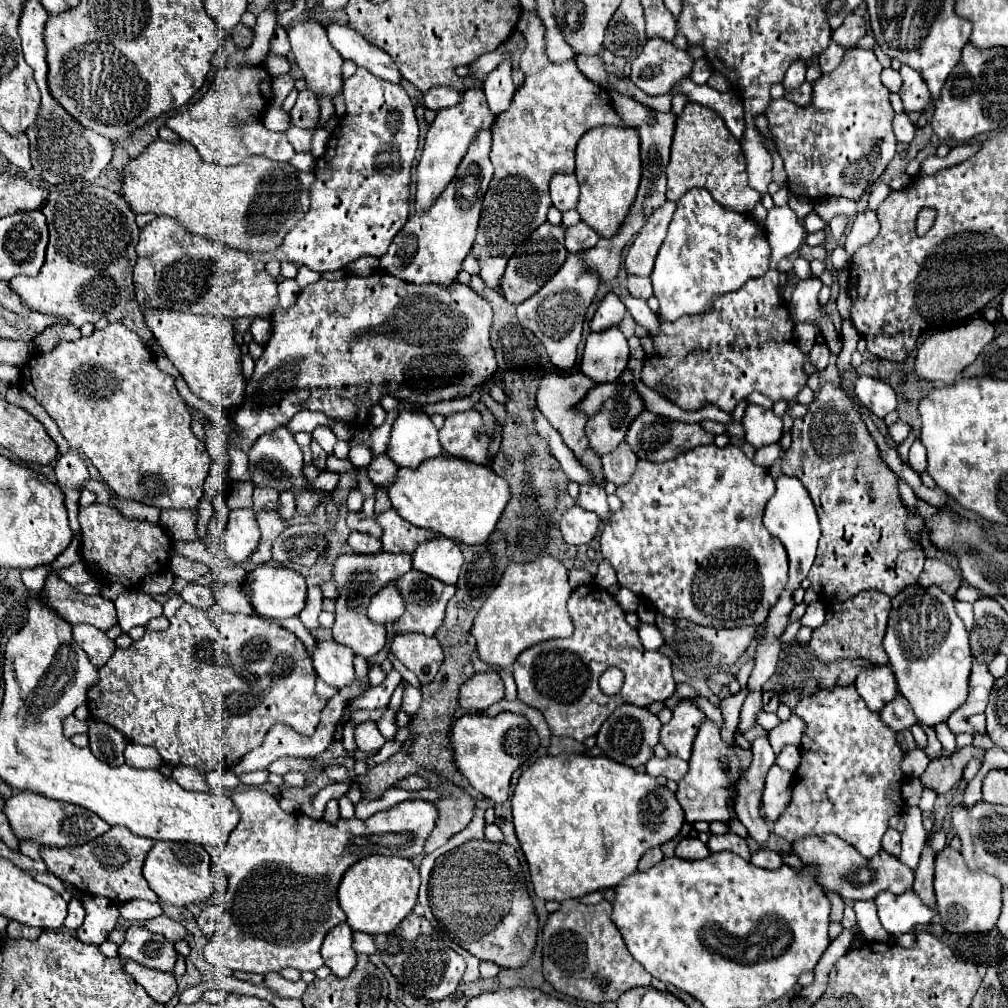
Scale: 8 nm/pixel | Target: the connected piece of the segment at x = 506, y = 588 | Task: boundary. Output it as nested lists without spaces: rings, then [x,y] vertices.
[[[552,556],[526,564],[510,564],[504,570],[500,584],[476,614],[470,630],[476,640],[480,660],[492,666],[510,668],[518,654],[526,648],[544,640],[572,636],[574,628],[566,610],[570,594],[572,588],[568,584],[568,570]]]

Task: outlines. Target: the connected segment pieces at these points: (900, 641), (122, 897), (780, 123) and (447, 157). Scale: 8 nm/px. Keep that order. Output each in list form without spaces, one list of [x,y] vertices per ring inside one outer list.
[[[914,584],[892,598],[884,650],[898,682],[900,694],[910,702],[918,722],[936,726],[960,708],[968,696],[968,676],[972,654],[968,632],[954,610],[954,598],[936,586],[920,588]]]
[[[112,826],[108,832],[98,836],[96,840],[74,846],[74,848],[42,848],[42,860],[46,862],[48,870],[74,884],[78,890],[88,894],[100,894],[110,898],[112,902],[128,902],[134,898],[142,898],[148,902],[158,902],[156,892],[148,886],[148,882],[142,876],[142,864],[146,854],[152,848],[150,838],[142,838],[132,834],[124,826]]]
[[[850,48],[840,66],[832,74],[822,74],[812,84],[812,102],[808,106],[790,104],[790,100],[772,100],[772,108],[766,112],[770,122],[776,150],[784,160],[788,174],[788,190],[796,196],[810,200],[826,196],[844,196],[848,200],[860,200],[860,196],[878,180],[892,156],[896,154],[896,136],[892,132],[894,110],[888,100],[888,88],[880,82],[882,66],[872,50]]]
[[[474,84],[472,90],[466,90],[458,106],[444,108],[436,114],[436,120],[428,128],[424,150],[416,166],[416,200],[414,200],[416,212],[424,212],[430,208],[430,204],[434,204],[434,200],[442,194],[442,190],[450,184],[452,176],[456,174],[456,168],[464,158],[464,152],[468,150],[468,144],[472,142],[476,130],[480,130],[482,124],[492,124],[492,122],[494,122],[494,114],[488,106],[482,84]]]

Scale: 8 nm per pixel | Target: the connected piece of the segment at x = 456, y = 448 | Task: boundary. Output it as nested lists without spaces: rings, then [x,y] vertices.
[[[478,410],[450,414],[440,428],[440,444],[450,456],[480,464],[488,462],[488,436]]]

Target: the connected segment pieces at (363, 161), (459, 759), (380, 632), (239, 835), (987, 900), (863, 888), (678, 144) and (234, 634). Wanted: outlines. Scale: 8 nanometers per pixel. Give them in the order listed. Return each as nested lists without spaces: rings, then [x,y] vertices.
[[[358,68],[344,80],[346,116],[330,134],[324,156],[316,160],[316,184],[310,188],[310,210],[286,234],[284,254],[298,266],[308,266],[316,272],[340,270],[362,256],[382,256],[392,238],[400,232],[408,218],[410,200],[410,170],[418,148],[418,120],[406,90],[398,84],[388,84],[364,68]]]
[[[502,712],[498,716],[464,714],[454,720],[448,730],[448,746],[452,750],[458,772],[470,782],[474,790],[496,804],[508,800],[508,788],[514,770],[518,770],[518,766],[528,760],[538,744],[538,734],[530,722],[524,716],[512,712]]]
[[[378,552],[376,556],[364,556],[364,554],[340,554],[334,562],[334,580],[338,584],[338,598],[336,598],[336,622],[332,628],[334,640],[342,646],[348,646],[354,650],[354,654],[362,658],[374,658],[384,646],[386,646],[386,630],[382,624],[372,624],[364,612],[368,606],[368,600],[372,594],[376,594],[382,586],[388,586],[390,580],[396,576],[408,572],[412,568],[412,556],[410,554],[390,554],[390,552]]]
[[[220,786],[212,788],[214,794],[226,794],[232,798],[240,812],[240,822],[232,830],[228,844],[220,852],[218,864],[226,872],[228,892],[224,898],[224,922],[218,926],[218,940],[214,942],[220,956],[204,956],[210,964],[222,964],[230,970],[244,972],[280,972],[290,966],[300,972],[316,970],[324,964],[320,956],[320,946],[330,928],[344,922],[346,916],[338,906],[336,890],[342,880],[342,874],[356,864],[358,860],[384,854],[384,856],[400,856],[414,860],[422,854],[424,840],[428,832],[432,832],[436,822],[436,808],[426,800],[408,800],[400,802],[390,810],[376,812],[368,820],[338,820],[336,824],[328,824],[326,820],[312,820],[306,814],[294,812],[288,814],[278,806],[278,800],[266,790],[244,788],[244,790],[224,790]]]
[[[944,848],[936,856],[936,872],[934,872],[934,892],[938,900],[940,918],[950,932],[988,932],[996,926],[1002,898],[1002,884],[998,878],[986,872],[972,872],[966,868],[958,850]]]
[[[824,834],[824,836],[812,836],[804,838],[792,844],[792,850],[802,858],[802,862],[818,864],[818,880],[824,882],[824,886],[830,892],[840,894],[844,900],[872,900],[874,894],[882,890],[890,890],[894,894],[904,894],[914,884],[914,872],[902,864],[896,856],[892,856],[886,850],[880,850],[872,858],[864,858],[852,848],[848,842],[840,840],[838,836]]]
[[[686,104],[684,112],[676,118],[672,158],[666,168],[668,176],[668,200],[676,202],[690,188],[706,188],[712,198],[740,214],[750,214],[760,202],[760,192],[748,186],[744,154],[740,152],[740,142],[728,132],[724,120],[710,108],[702,104]]]
[[[184,604],[170,618],[170,628],[168,630],[164,630],[164,632],[148,630],[144,634],[144,638],[136,640],[130,648],[126,648],[126,650],[124,648],[116,648],[112,658],[98,670],[98,682],[88,688],[86,702],[88,702],[88,708],[90,708],[90,718],[92,720],[106,722],[108,726],[112,726],[118,732],[122,732],[130,742],[154,746],[166,764],[172,764],[172,766],[192,766],[192,768],[196,768],[200,772],[200,776],[206,776],[210,772],[214,772],[214,770],[220,770],[222,766],[236,764],[236,760],[240,760],[240,756],[244,756],[244,754],[252,752],[254,748],[262,746],[266,734],[278,722],[280,724],[288,724],[292,730],[296,730],[302,736],[312,736],[312,732],[316,730],[316,726],[320,722],[320,710],[326,704],[324,700],[320,700],[314,694],[314,680],[316,680],[316,674],[314,674],[314,668],[312,668],[312,660],[306,654],[300,638],[294,636],[290,630],[274,624],[272,620],[260,618],[260,616],[230,614],[230,612],[222,610],[218,604],[214,604],[208,610],[192,608],[190,604]]]

